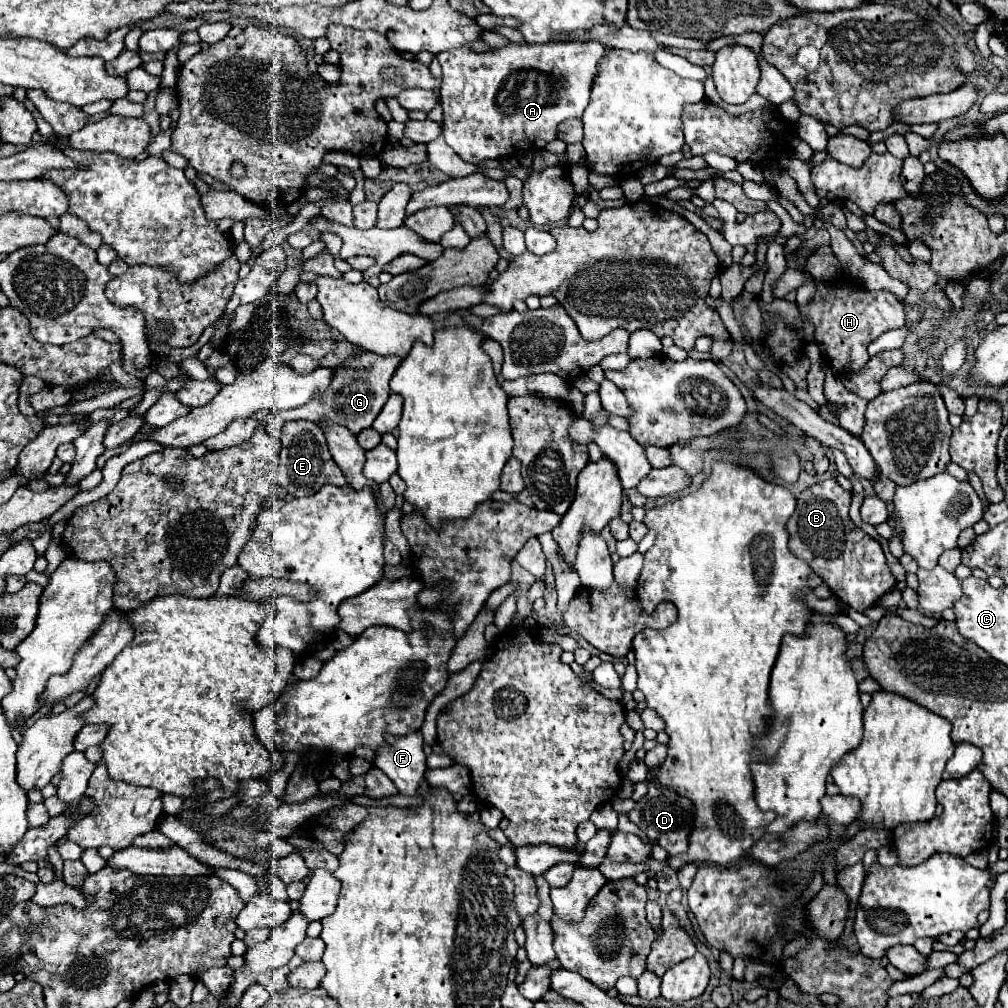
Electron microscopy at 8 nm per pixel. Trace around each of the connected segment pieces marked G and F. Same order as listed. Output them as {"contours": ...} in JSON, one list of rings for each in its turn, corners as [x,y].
{"contours":[[[[371,351],[355,353],[351,359],[347,359],[339,367],[335,367],[335,371],[359,371],[361,377],[357,377],[355,381],[331,381],[321,395],[315,395],[303,407],[299,407],[295,411],[276,412],[275,423],[268,423],[265,426],[265,430],[271,437],[279,439],[281,429],[286,422],[299,419],[319,421],[321,417],[329,417],[329,419],[335,419],[335,423],[345,425],[353,435],[357,435],[361,429],[371,427],[371,423],[375,421],[375,417],[381,413],[381,409],[383,409],[383,405],[385,405],[385,401],[389,397],[389,381],[391,381],[391,375],[399,367],[399,363],[401,363],[401,357],[399,355],[377,355],[377,353],[371,353]]],[[[421,731],[387,737],[387,743],[375,751],[373,763],[395,783],[401,795],[417,795],[427,771]]]]}

